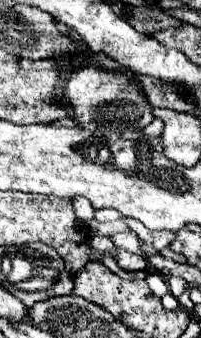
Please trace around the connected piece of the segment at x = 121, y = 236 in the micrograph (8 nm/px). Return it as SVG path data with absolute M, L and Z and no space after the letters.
M115 233L115 235L111 235L111 239L113 239L113 243L115 243L117 247L127 249L127 251L137 253L137 255L143 255L143 253L139 251L139 241L137 241L137 235L135 235L135 233Z

